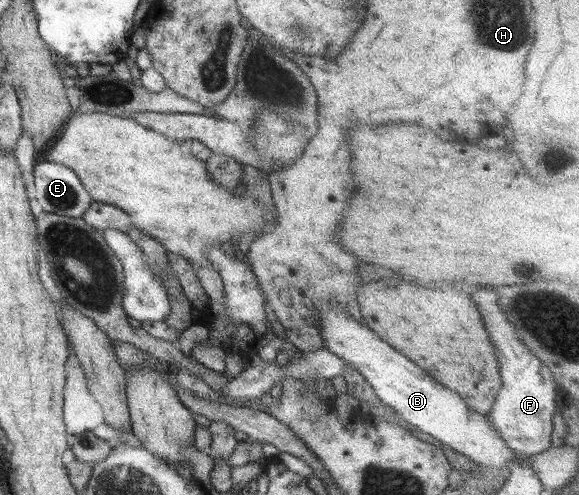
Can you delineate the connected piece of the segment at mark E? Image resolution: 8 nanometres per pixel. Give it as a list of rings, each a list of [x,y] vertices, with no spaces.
[[[37,159],[34,184],[44,212],[81,217],[93,201],[76,173],[63,164]]]

